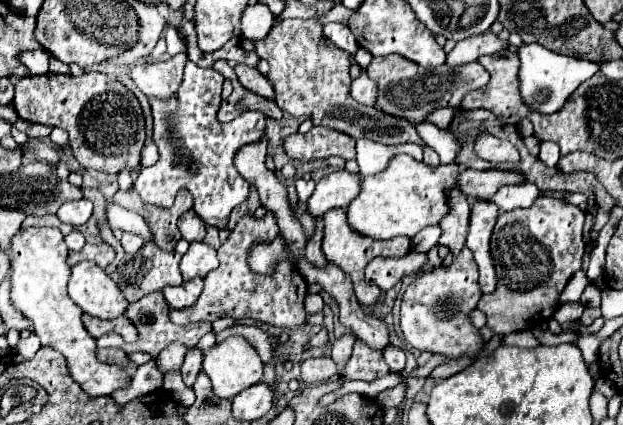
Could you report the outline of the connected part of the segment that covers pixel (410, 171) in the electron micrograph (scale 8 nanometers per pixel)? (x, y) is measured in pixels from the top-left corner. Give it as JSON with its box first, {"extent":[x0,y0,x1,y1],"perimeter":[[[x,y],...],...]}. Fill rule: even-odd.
{"extent":[346,154,456,240],"perimeter":[[[398,154],[388,162],[382,174],[362,178],[360,194],[346,208],[348,224],[354,232],[372,240],[390,240],[396,236],[414,238],[422,228],[438,224],[448,212],[446,190],[456,186],[456,176],[456,164],[430,168],[408,154]]]}

